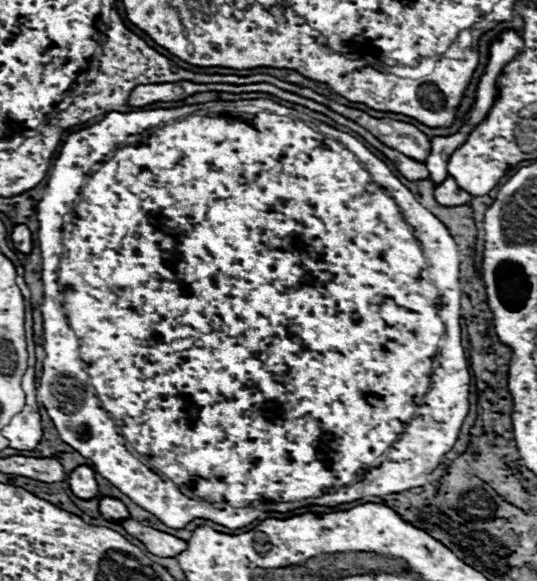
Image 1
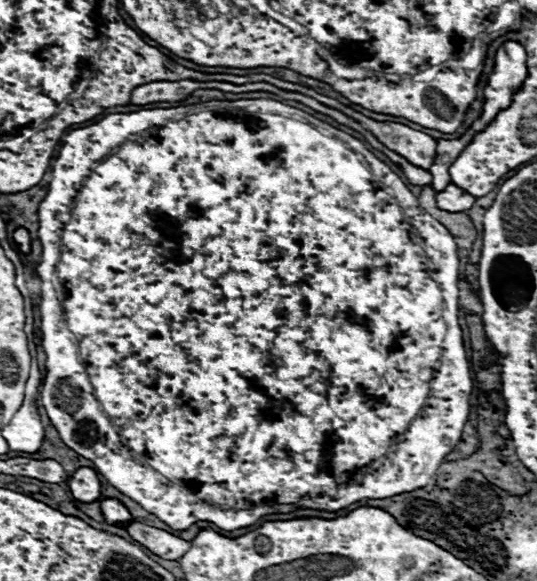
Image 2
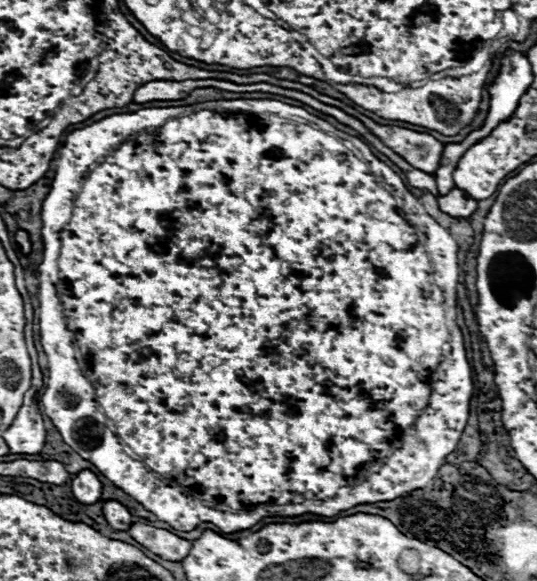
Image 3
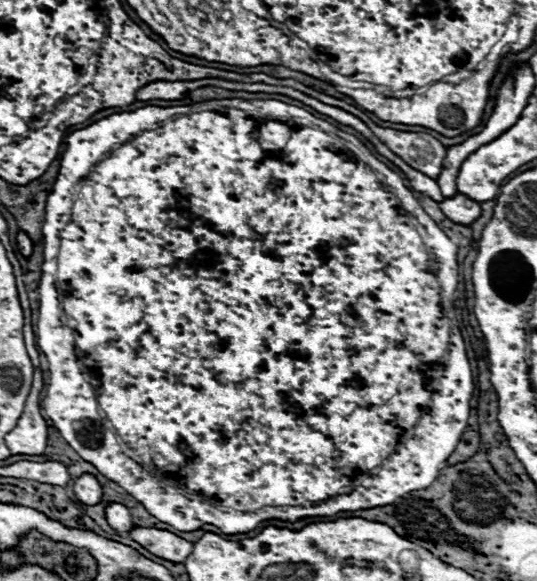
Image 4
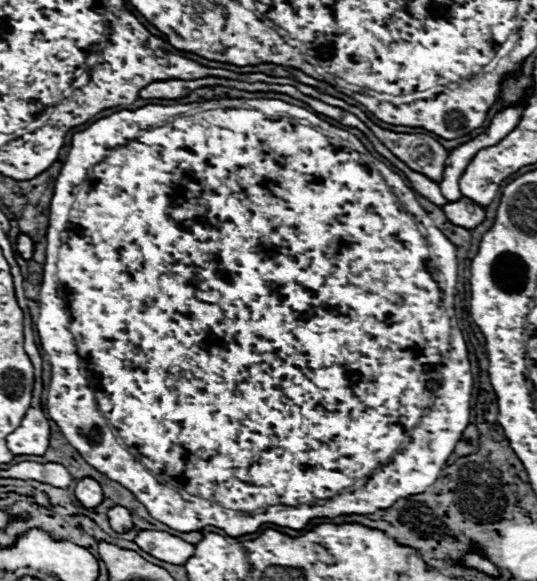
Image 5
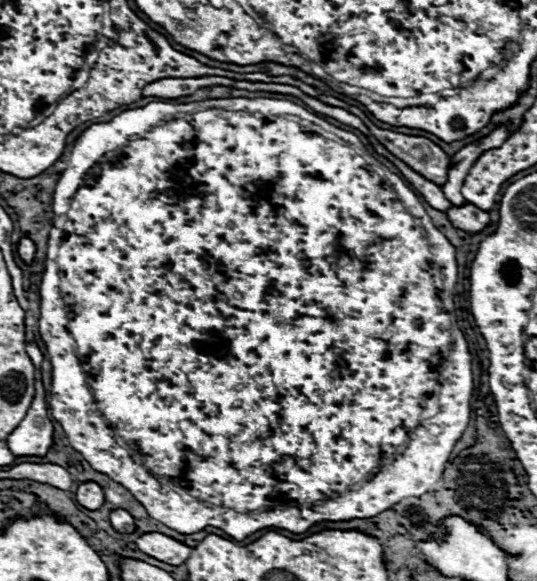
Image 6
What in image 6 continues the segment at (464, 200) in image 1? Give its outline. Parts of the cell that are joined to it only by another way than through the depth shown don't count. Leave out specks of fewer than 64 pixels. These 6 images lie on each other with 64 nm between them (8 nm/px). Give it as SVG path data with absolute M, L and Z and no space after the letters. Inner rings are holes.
M464 204L460 208L450 208L446 212L446 216L450 218L452 226L458 226L458 230L466 230L466 234L476 234L490 224L488 212L472 206L472 204Z

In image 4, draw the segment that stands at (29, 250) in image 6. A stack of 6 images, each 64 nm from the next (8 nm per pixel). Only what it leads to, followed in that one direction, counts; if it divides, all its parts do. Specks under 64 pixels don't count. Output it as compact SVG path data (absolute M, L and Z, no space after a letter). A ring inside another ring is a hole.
M18 232L16 242L18 242L18 250L20 250L20 254L28 258L28 256L32 254L32 240L30 240L30 236L28 236L26 232Z

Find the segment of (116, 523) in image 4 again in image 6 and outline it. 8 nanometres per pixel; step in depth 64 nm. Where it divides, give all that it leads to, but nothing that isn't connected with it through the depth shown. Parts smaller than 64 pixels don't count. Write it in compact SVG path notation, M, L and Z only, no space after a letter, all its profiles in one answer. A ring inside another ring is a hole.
M122 508L118 510L112 510L110 512L110 522L112 522L112 528L116 532L122 532L122 534L132 534L136 530L136 524L134 524L134 516Z

